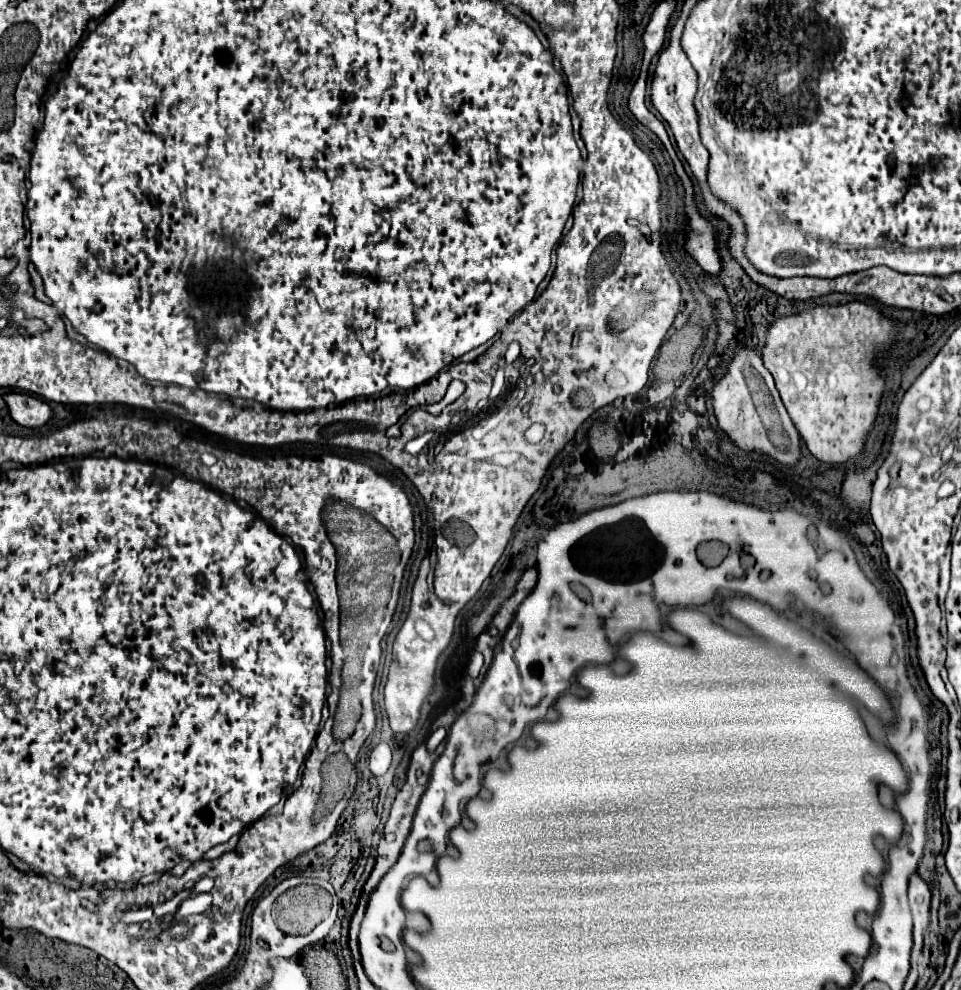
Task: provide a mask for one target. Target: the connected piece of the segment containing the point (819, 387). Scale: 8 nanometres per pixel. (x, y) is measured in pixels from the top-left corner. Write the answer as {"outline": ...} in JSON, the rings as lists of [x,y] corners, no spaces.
{"outline":[[[852,301],[846,305],[826,309],[816,307],[798,315],[780,317],[768,327],[766,341],[762,345],[764,367],[772,373],[776,389],[780,391],[794,427],[802,435],[808,451],[818,461],[846,463],[864,451],[868,431],[878,417],[879,402],[886,383],[886,372],[878,369],[875,363],[877,349],[883,349],[884,343],[894,339],[898,339],[901,345],[911,341],[918,333],[915,323],[906,324],[902,333],[894,333],[894,324],[892,319],[883,315],[878,306]]]}

